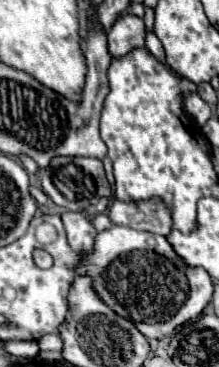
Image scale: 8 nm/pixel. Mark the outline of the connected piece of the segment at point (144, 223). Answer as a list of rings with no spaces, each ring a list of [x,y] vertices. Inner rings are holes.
[[[116,199],[108,209],[108,217],[114,225],[124,225],[136,231],[150,231],[164,237],[172,231],[170,209],[166,209],[162,201],[124,203]]]

